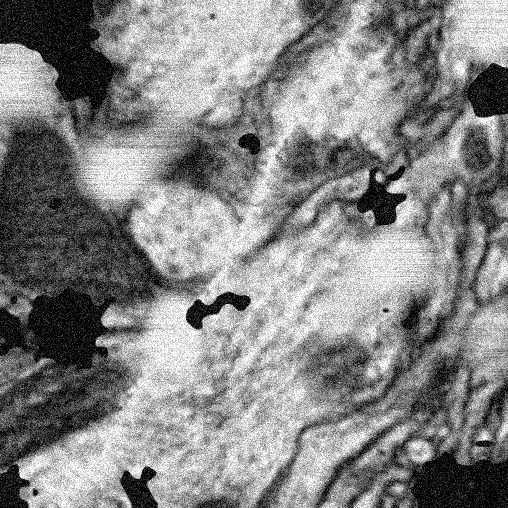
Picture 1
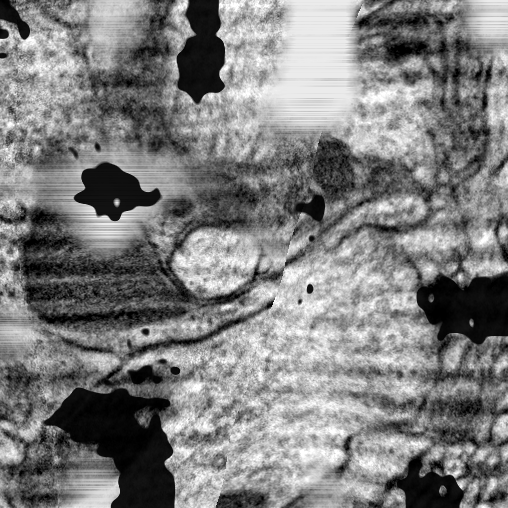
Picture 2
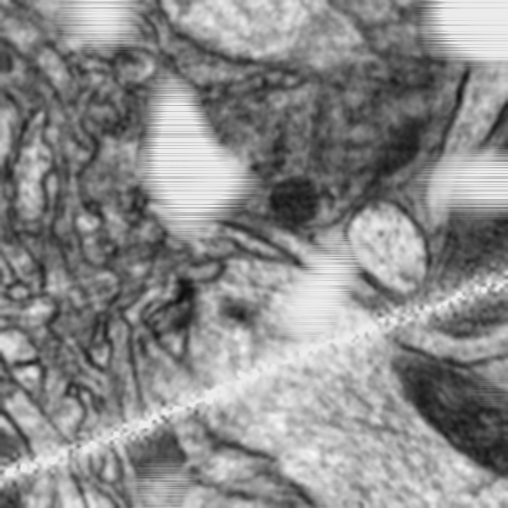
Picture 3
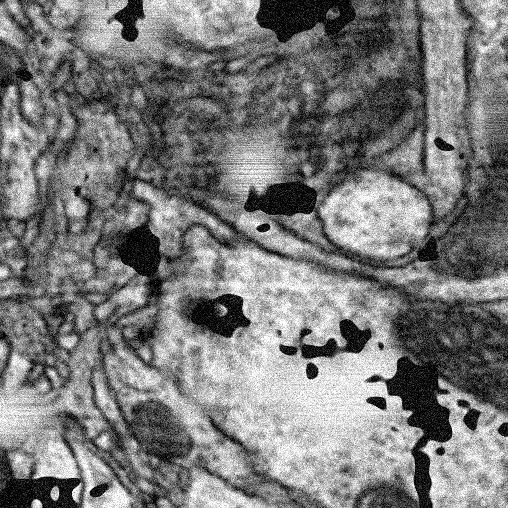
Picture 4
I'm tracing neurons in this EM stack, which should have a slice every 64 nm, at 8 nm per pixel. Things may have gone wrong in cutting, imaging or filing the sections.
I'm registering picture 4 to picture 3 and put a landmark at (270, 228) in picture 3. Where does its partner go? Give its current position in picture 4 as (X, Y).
(238, 211)

